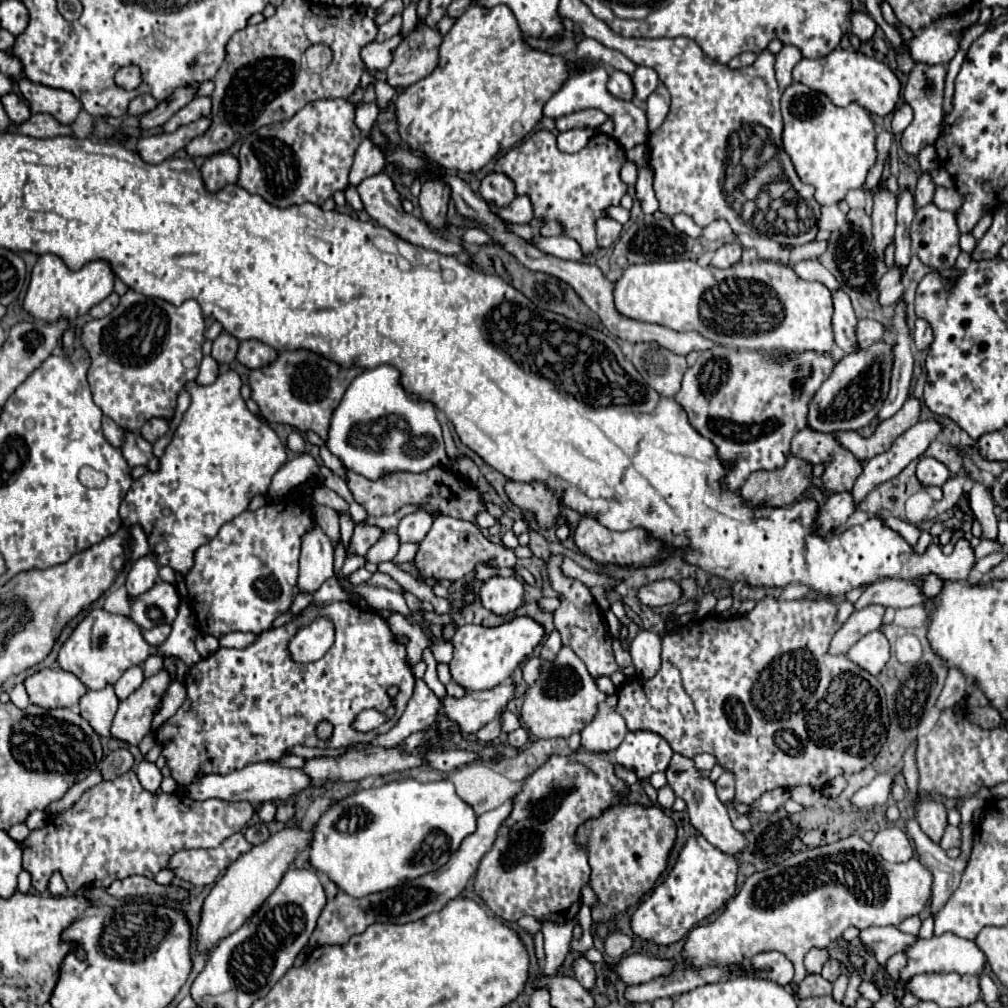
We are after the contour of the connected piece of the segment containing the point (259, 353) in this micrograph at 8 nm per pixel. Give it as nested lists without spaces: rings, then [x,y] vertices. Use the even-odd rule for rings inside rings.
[[[250,339],[250,341],[242,341],[240,343],[240,349],[238,349],[238,355],[236,359],[246,365],[248,369],[256,369],[256,367],[262,367],[262,365],[268,365],[276,359],[276,351],[272,347],[268,347],[266,343],[262,341],[256,341],[256,339]]]

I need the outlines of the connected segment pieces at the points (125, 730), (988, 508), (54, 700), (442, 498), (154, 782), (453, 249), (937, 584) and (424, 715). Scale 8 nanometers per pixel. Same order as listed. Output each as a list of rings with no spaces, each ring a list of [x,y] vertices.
[[[162,669],[154,677],[144,679],[140,689],[136,689],[128,699],[120,701],[120,707],[110,727],[110,737],[128,745],[138,745],[140,739],[150,731],[152,717],[158,711],[162,695],[166,693],[170,683],[172,677],[166,669]]]
[[[974,481],[974,487],[968,493],[970,507],[974,513],[974,519],[982,525],[982,535],[988,541],[998,539],[998,519],[994,515],[994,503],[990,497],[990,489],[982,481]]]
[[[46,667],[36,671],[24,681],[30,703],[54,709],[54,707],[72,707],[78,705],[80,697],[86,693],[86,685],[68,671],[58,667]]]
[[[440,467],[430,469],[426,473],[392,473],[392,475],[378,479],[376,483],[364,479],[362,475],[348,471],[348,489],[352,491],[354,499],[372,517],[390,515],[408,503],[418,503],[432,515],[442,513],[442,515],[450,515],[450,517],[458,517],[458,519],[466,519],[466,521],[474,521],[476,513],[484,511],[484,507],[480,503],[480,499],[482,499],[480,491],[474,485],[464,483],[458,475],[454,475],[446,469],[440,469]]]
[[[142,761],[140,765],[136,765],[136,775],[138,775],[138,781],[140,785],[150,791],[150,793],[156,793],[160,789],[160,781],[162,781],[162,773],[160,769],[154,765],[154,763],[148,763],[148,761]]]
[[[378,173],[378,175],[372,175],[372,177],[366,177],[358,187],[358,193],[360,193],[360,199],[364,203],[364,209],[366,213],[382,227],[390,229],[394,235],[402,237],[404,241],[412,243],[412,245],[418,245],[418,247],[424,247],[424,249],[432,249],[432,251],[438,251],[442,255],[458,255],[462,253],[462,245],[456,241],[456,239],[444,239],[440,235],[436,235],[432,229],[428,229],[428,225],[424,221],[420,221],[418,217],[414,217],[412,213],[406,213],[400,205],[400,197],[394,189],[394,183],[392,179],[386,175],[386,173]]]
[[[926,575],[922,583],[910,583],[910,579],[880,579],[872,583],[854,605],[856,609],[870,603],[894,609],[912,607],[926,603],[926,599],[934,599],[938,591],[942,591],[942,579],[938,579],[938,575]]]
[[[418,681],[414,687],[414,695],[412,695],[406,711],[398,719],[398,723],[388,733],[378,735],[372,741],[372,745],[374,747],[394,747],[394,745],[402,743],[408,735],[428,729],[436,719],[438,707],[440,707],[438,697],[426,687],[426,683]]]

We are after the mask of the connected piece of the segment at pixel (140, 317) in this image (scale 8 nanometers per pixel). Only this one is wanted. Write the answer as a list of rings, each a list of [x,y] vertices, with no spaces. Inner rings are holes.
[[[128,289],[110,315],[88,321],[80,331],[80,343],[90,355],[88,383],[94,403],[130,431],[138,431],[154,417],[170,419],[180,389],[198,375],[194,359],[202,361],[204,329],[204,315],[194,299],[176,307]]]

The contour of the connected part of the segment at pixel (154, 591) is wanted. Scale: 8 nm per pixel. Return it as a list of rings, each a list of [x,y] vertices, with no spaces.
[[[158,579],[152,589],[130,597],[130,619],[142,629],[152,629],[162,623],[172,623],[178,615],[180,597],[172,583]]]

